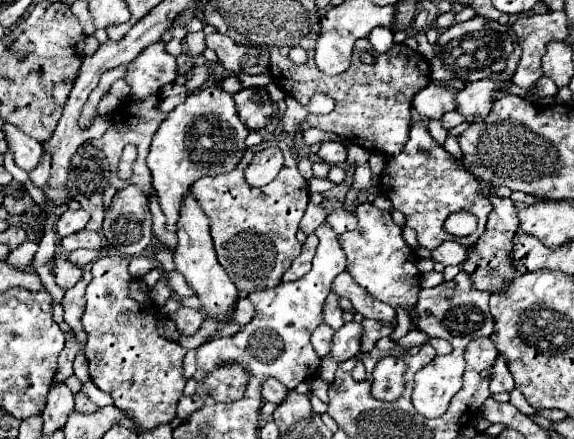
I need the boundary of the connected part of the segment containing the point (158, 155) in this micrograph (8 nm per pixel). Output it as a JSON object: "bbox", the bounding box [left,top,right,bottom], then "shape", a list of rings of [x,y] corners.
{"bbox":[148,86,248,232],"shape":[[[206,86],[190,94],[180,106],[176,106],[154,134],[148,168],[152,172],[152,186],[160,198],[162,212],[166,216],[166,230],[174,232],[180,212],[180,202],[184,200],[190,186],[202,176],[216,176],[232,170],[244,150],[244,138],[248,128],[240,122],[232,94],[220,86]]]}

